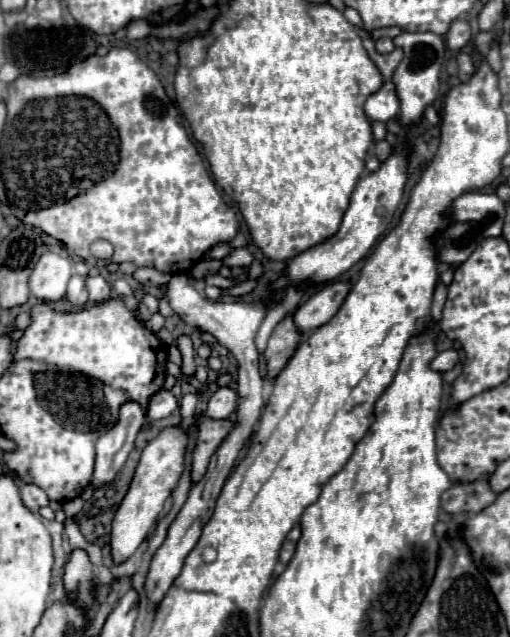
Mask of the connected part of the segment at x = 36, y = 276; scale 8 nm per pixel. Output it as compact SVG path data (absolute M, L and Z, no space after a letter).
M45 253L39 257L29 277L31 295L35 295L45 303L59 301L65 297L65 289L71 275L73 275L73 265L69 259L57 253Z

